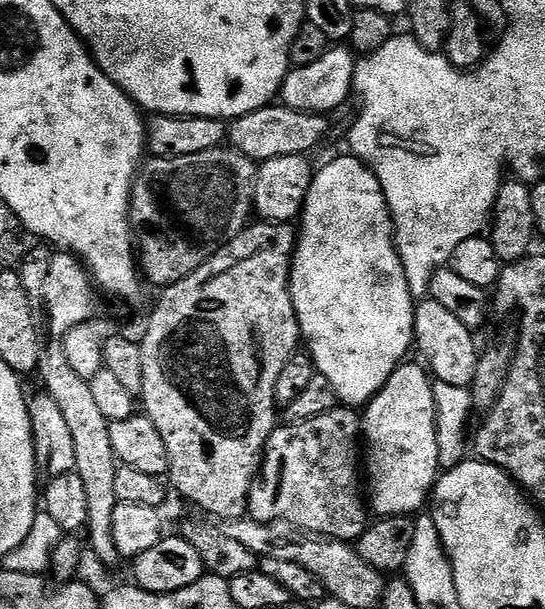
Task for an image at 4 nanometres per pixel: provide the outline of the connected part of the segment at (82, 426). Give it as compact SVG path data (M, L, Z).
M54 246L39 247L43 248L32 247L21 265L25 290L29 294L32 305L41 313L45 328L47 323L48 330L52 332L51 337L46 337L37 376L38 379L43 379L43 384L47 387L44 388L46 395L57 402L65 422L69 425L69 430L73 433L73 450L77 453L74 472L81 478L85 486L85 498L89 502L89 518L85 530L91 538L91 548L101 563L120 563L117 542L113 538L113 510L120 504L115 491L117 470L121 465L113 454L113 442L109 442L111 426L105 414L101 414L101 409L93 398L90 383L85 378L79 377L73 371L73 366L69 366L69 358L65 356L63 349L63 336L69 334L73 326L81 326L83 322L96 315L97 285L78 256L73 256Z

